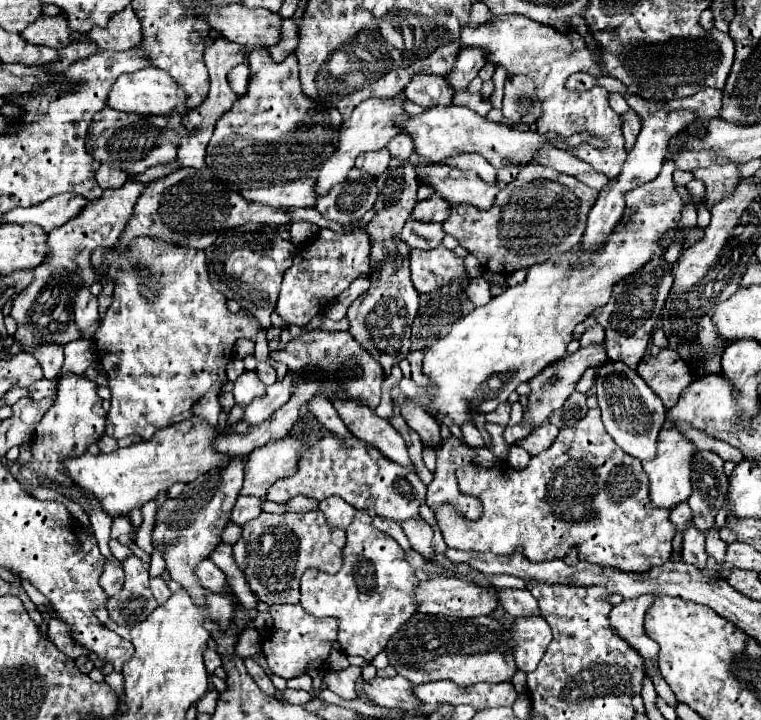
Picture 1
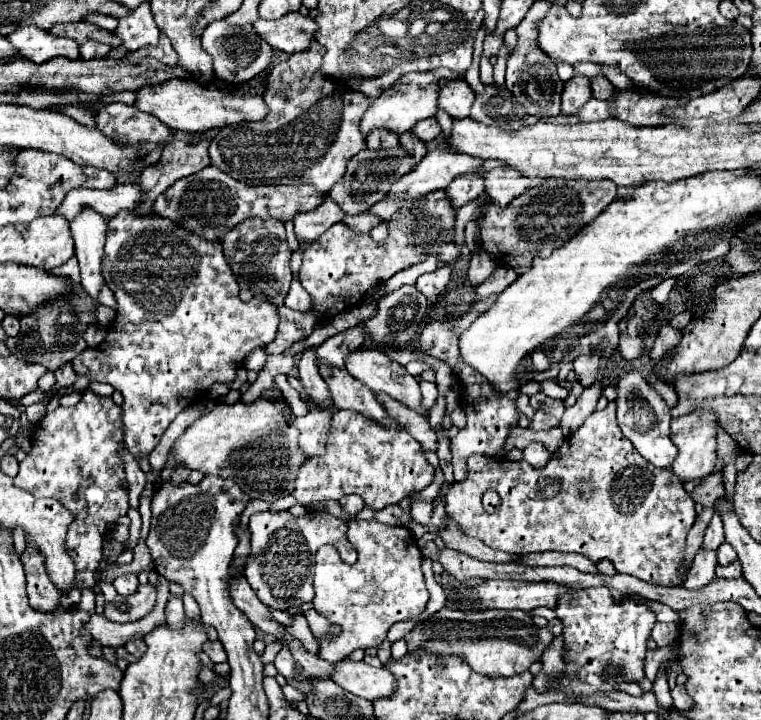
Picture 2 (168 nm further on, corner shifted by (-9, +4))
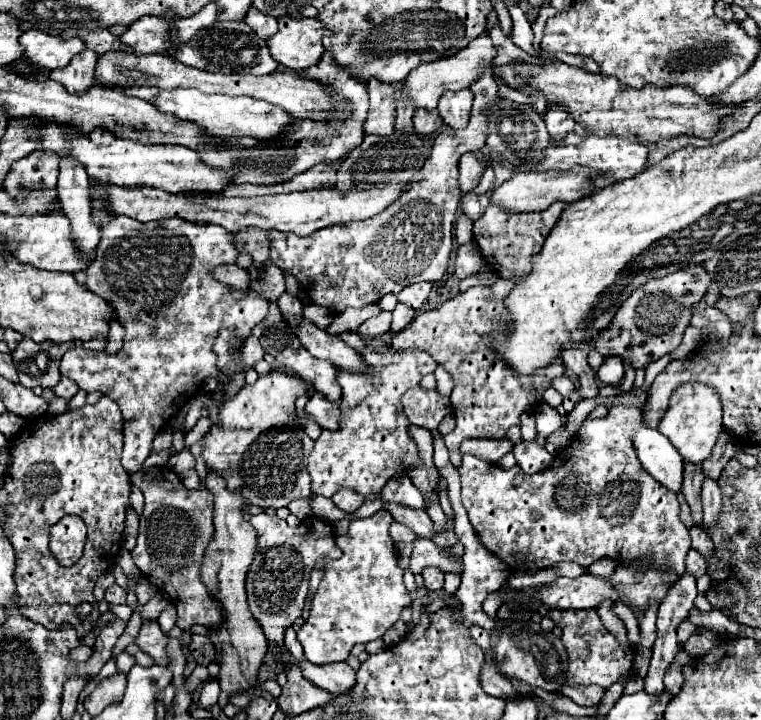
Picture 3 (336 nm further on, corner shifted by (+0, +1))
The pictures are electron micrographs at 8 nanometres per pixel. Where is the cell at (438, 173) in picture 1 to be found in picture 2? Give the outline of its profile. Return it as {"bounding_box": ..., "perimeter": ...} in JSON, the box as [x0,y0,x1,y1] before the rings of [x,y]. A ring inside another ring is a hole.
{"bounding_box":[484,168,540,206],"perimeter":[[[494,168],[484,172],[484,192],[498,206],[506,206],[512,198],[524,194],[528,188],[540,184],[538,178],[526,178],[512,168]]]}

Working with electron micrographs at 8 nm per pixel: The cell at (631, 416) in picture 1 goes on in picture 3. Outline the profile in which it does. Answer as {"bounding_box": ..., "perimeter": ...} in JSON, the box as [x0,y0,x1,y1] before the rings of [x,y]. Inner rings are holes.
{"bounding_box":[633,425,683,493],"perimeter":[[[641,425],[633,433],[633,445],[645,471],[673,493],[681,493],[683,457],[657,429]]]}

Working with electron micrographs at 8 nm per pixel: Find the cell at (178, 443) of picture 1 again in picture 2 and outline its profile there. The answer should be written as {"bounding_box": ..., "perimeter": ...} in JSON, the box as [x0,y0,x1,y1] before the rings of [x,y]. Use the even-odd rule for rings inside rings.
{"bounding_box":[170,392,306,502],"perimeter":[[[262,392],[252,404],[216,404],[216,408],[200,416],[170,448],[176,466],[232,478],[254,500],[272,502],[288,496],[294,488],[298,468],[306,460],[298,450],[298,430],[290,422],[282,422],[284,398],[274,400],[270,392]]]}

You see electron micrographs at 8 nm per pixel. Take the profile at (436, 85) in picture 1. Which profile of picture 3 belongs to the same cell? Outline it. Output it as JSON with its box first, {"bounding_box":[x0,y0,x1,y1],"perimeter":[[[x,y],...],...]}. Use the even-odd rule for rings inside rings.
{"bounding_box":[439,89,473,129],"perimeter":[[[463,89],[463,91],[447,91],[441,99],[439,99],[439,115],[443,117],[445,125],[453,127],[453,129],[461,129],[469,123],[471,117],[471,105],[473,105],[473,93],[471,89]]]}

